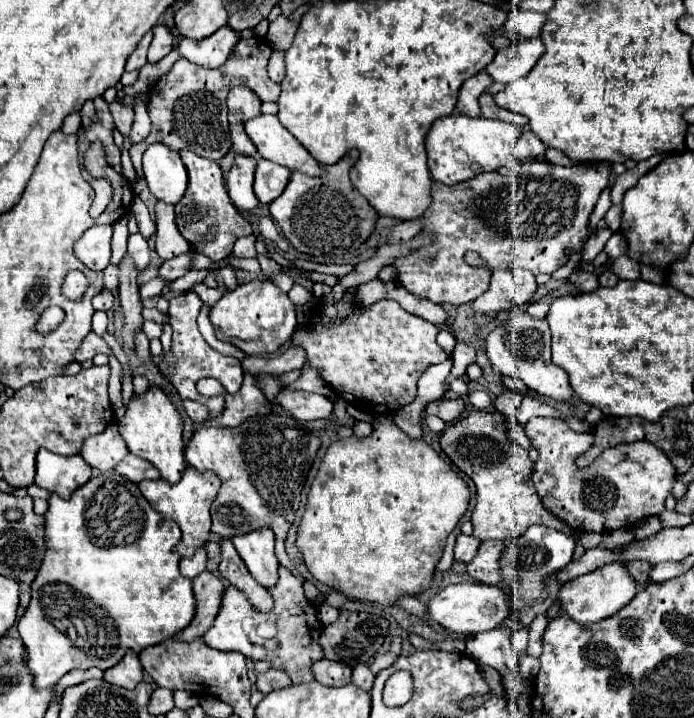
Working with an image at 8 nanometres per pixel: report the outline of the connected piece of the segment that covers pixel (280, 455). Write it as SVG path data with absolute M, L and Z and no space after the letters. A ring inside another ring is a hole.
M283 415L251 417L251 433L249 421L235 429L197 429L189 441L189 447L185 449L185 459L199 473L213 471L221 479L219 495L211 505L211 531L233 539L235 535L245 535L261 527L269 527L275 533L279 563L291 569L293 563L285 553L285 537L295 521L301 489L319 447L321 439L315 435L315 431Z

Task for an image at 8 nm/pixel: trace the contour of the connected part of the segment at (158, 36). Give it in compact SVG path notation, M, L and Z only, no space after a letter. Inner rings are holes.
M157 25L153 27L153 43L149 47L149 53L147 53L147 61L149 63L157 63L161 61L171 49L173 49L173 37L167 33L167 29L163 25Z

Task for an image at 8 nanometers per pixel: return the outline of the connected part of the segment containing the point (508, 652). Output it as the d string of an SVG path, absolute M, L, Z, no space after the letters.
M505 625L467 637L465 655L471 655L479 665L489 665L499 673L511 701L517 701L517 697L525 693L519 659L511 649L511 629Z

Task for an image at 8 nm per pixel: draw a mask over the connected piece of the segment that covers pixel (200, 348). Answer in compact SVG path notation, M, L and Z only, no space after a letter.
M185 291L185 293L181 293L181 295L177 295L169 301L169 325L173 327L171 353L173 353L173 359L175 359L175 367L173 367L173 371L167 371L167 375L169 375L171 385L179 391L181 399L193 399L193 401L207 405L209 411L211 411L211 419L215 419L225 409L225 397L223 395L203 397L201 393L195 391L197 381L203 379L203 377L213 377L223 385L223 389L227 393L233 395L233 393L239 391L239 387L243 383L243 367L241 367L241 361L237 357L221 355L219 351L215 351L213 347L207 345L207 341L203 339L203 335L197 329L197 315L199 315L201 305L203 305L203 301L193 291Z

